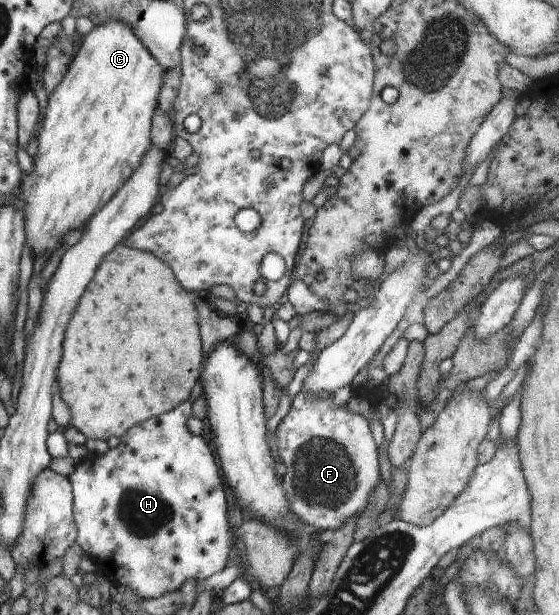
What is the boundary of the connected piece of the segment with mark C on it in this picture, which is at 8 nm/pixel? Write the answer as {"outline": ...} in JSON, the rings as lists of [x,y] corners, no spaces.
{"outline":[[[116,18],[90,30],[71,62],[64,80],[47,98],[43,127],[36,134],[39,145],[33,157],[33,171],[24,174],[17,191],[20,200],[24,201],[25,243],[32,256],[44,255],[46,261],[63,247],[63,236],[92,220],[140,166],[150,144],[153,144],[152,116],[156,112],[158,92],[164,80],[162,66],[144,48],[134,31]]]}

